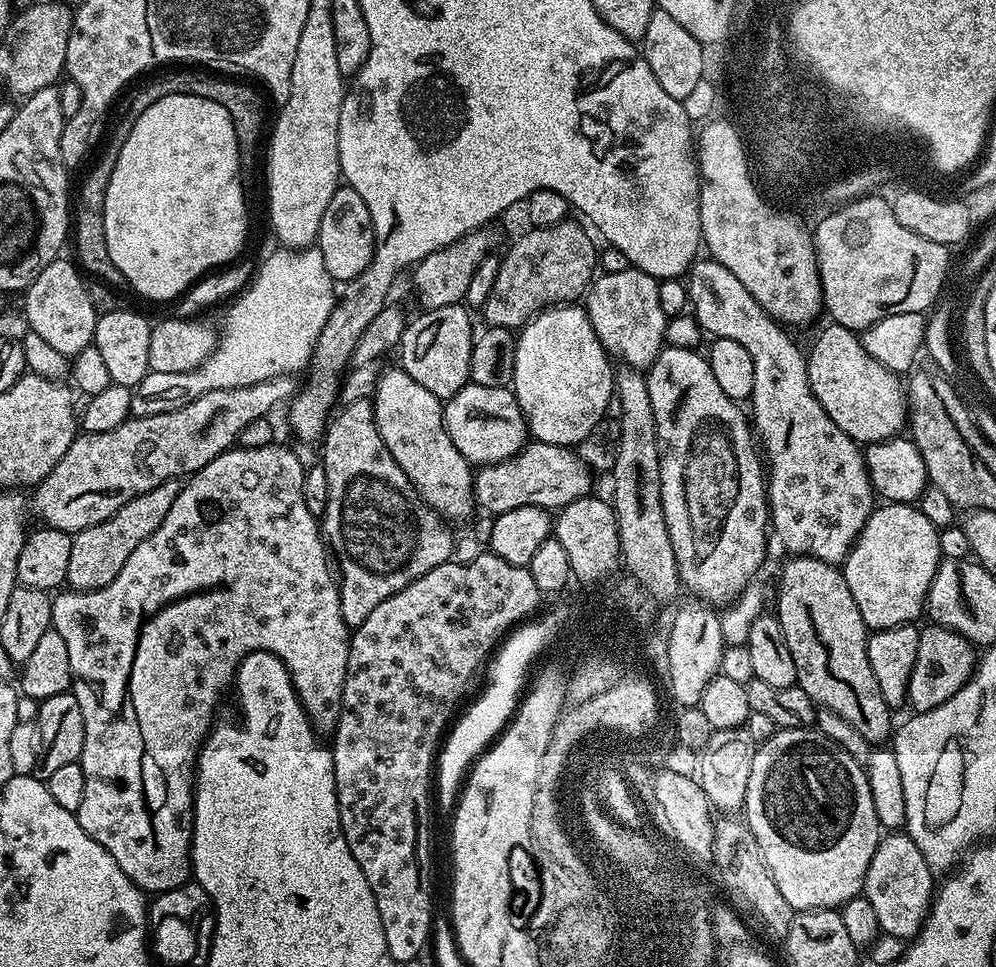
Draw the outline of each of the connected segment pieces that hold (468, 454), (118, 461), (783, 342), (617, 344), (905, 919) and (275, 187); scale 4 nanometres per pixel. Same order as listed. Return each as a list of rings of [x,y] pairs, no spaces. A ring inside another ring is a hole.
[[[467,383],[444,404],[444,425],[461,454],[473,466],[497,464],[516,456],[529,443],[528,423],[511,387],[495,388]]]
[[[291,375],[275,376],[266,382],[258,382],[250,386],[223,388],[203,392],[194,402],[182,406],[178,410],[170,410],[153,416],[132,416],[123,420],[114,430],[105,432],[81,431],[74,442],[62,454],[58,466],[50,470],[50,474],[42,483],[35,485],[32,496],[32,508],[41,516],[43,523],[50,528],[73,534],[86,530],[106,518],[110,518],[130,498],[138,498],[146,490],[154,490],[154,486],[162,486],[162,482],[187,478],[200,468],[205,468],[218,454],[227,452],[239,441],[240,435],[250,426],[250,422],[265,419],[271,408],[287,405],[298,391]]]
[[[711,258],[697,259],[687,273],[686,283],[688,286],[690,311],[700,324],[701,329],[703,329],[707,335],[709,332],[709,337],[729,339],[738,342],[743,349],[750,352],[750,357],[753,358],[754,386],[750,397],[750,404],[752,404],[750,416],[754,421],[754,430],[758,435],[758,440],[762,445],[763,451],[765,453],[767,453],[766,451],[769,452],[769,456],[766,456],[766,464],[769,468],[770,475],[766,480],[766,491],[770,507],[770,524],[773,528],[775,539],[777,536],[777,538],[780,539],[781,546],[792,556],[813,556],[827,564],[839,565],[848,556],[848,550],[851,548],[852,543],[860,537],[860,531],[863,530],[864,524],[870,518],[874,507],[872,483],[868,477],[868,468],[864,464],[864,454],[861,445],[857,444],[855,440],[851,440],[851,438],[833,422],[830,418],[830,414],[826,414],[826,410],[822,410],[818,398],[813,394],[812,387],[808,384],[808,361],[805,353],[803,351],[800,353],[799,346],[784,333],[787,331],[785,331],[777,321],[773,320],[772,317],[768,316],[766,310],[762,310],[762,306],[758,306],[758,302],[754,302],[754,294],[750,294],[750,290],[746,290],[746,286],[742,286],[742,282],[738,282],[738,278],[734,278],[734,274],[730,274],[730,270],[726,270],[726,266],[722,266],[719,262]]]
[[[629,266],[618,274],[605,272],[593,279],[586,293],[586,311],[594,326],[594,334],[598,334],[600,344],[609,357],[623,362],[627,367],[647,370],[660,357],[661,348],[665,347],[664,331],[669,317],[664,315],[662,306],[658,303],[658,281],[656,277]]]
[[[893,831],[881,839],[874,850],[874,858],[870,858],[862,894],[870,906],[874,906],[883,935],[908,942],[919,934],[934,899],[932,876],[934,870],[926,858],[922,858],[922,850],[918,850],[918,846],[914,846],[912,839],[903,831]]]
[[[342,73],[338,74],[290,74],[290,98],[279,109],[280,117],[276,120],[276,125],[271,125],[272,141],[268,144],[268,220],[272,223],[272,232],[281,240],[283,247],[288,250],[299,250],[316,244],[316,235],[322,222],[322,214],[326,214],[326,206],[330,206],[330,198],[334,198],[336,189],[341,187],[342,173],[340,170],[340,155],[338,154],[338,122],[340,121],[340,111],[346,91],[346,77]]]

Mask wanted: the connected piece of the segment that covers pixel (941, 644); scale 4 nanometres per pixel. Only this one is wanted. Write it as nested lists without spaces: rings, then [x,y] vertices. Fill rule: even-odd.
[[[929,623],[920,628],[918,658],[914,658],[914,670],[908,683],[907,707],[913,713],[929,712],[942,706],[972,677],[978,663],[978,652],[971,640],[962,634],[951,632],[940,624]]]

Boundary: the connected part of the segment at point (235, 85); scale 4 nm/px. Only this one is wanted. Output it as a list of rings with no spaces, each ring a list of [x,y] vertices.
[[[192,70],[196,72],[172,72],[169,76],[164,76],[161,80],[156,80],[153,84],[148,84],[132,101],[129,102],[129,113],[135,114],[146,110],[146,106],[154,106],[154,102],[158,102],[158,98],[166,98],[170,94],[190,94],[198,98],[210,98],[210,102],[218,102],[218,106],[222,106],[226,110],[226,114],[230,114],[230,122],[234,122],[234,134],[240,143],[240,162],[241,165],[248,166],[256,160],[256,147],[260,144],[260,135],[265,135],[266,124],[264,128],[264,100],[251,88],[248,84],[239,84],[236,80],[223,80],[220,76],[203,76],[203,71]]]

